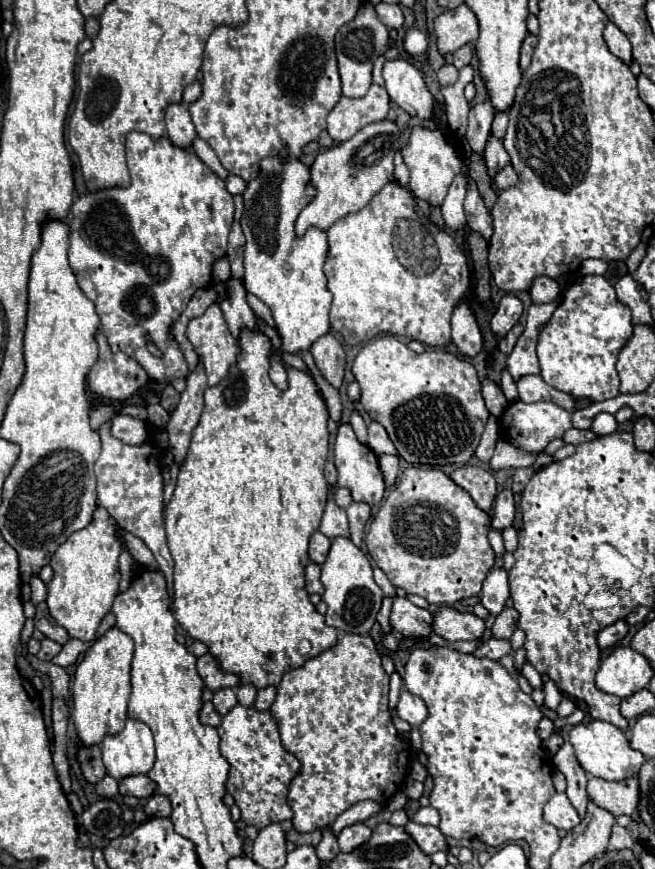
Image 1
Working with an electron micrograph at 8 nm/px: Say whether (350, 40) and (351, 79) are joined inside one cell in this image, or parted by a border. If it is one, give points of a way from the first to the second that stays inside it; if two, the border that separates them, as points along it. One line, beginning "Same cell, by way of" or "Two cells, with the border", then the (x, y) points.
Same cell, by way of (340, 56)

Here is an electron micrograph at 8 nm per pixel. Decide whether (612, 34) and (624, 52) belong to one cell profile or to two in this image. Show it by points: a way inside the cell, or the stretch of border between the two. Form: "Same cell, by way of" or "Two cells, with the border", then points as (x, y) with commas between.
Same cell, by way of (620, 43)

